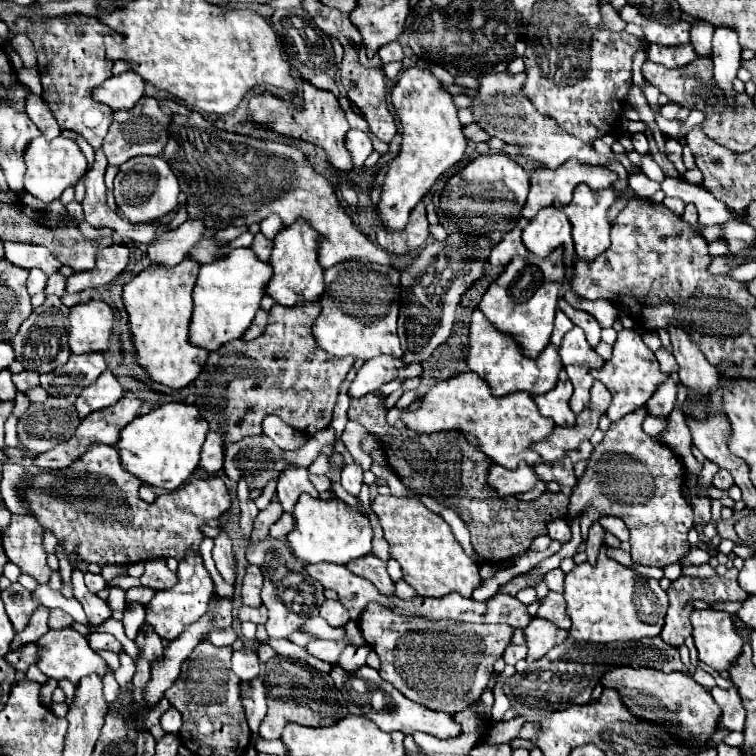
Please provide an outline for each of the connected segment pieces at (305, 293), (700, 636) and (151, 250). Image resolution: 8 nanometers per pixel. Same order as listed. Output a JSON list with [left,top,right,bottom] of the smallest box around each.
[[266,219,324,305],[692,611,742,671],[148,217,206,265]]

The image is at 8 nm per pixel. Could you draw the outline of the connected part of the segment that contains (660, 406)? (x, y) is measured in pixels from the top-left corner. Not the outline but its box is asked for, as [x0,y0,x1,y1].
[646,379,678,417]

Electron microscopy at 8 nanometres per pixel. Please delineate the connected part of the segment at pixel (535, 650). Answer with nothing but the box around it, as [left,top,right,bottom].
[522,617,566,663]

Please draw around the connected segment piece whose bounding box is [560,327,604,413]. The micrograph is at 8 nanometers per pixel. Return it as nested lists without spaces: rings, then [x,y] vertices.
[[[574,327],[572,331],[568,331],[568,335],[564,335],[560,345],[560,357],[574,385],[570,407],[574,413],[580,413],[582,409],[588,407],[590,401],[590,387],[594,383],[590,369],[602,365],[604,359],[592,347],[588,347],[584,339],[584,331],[580,331],[580,327]]]

